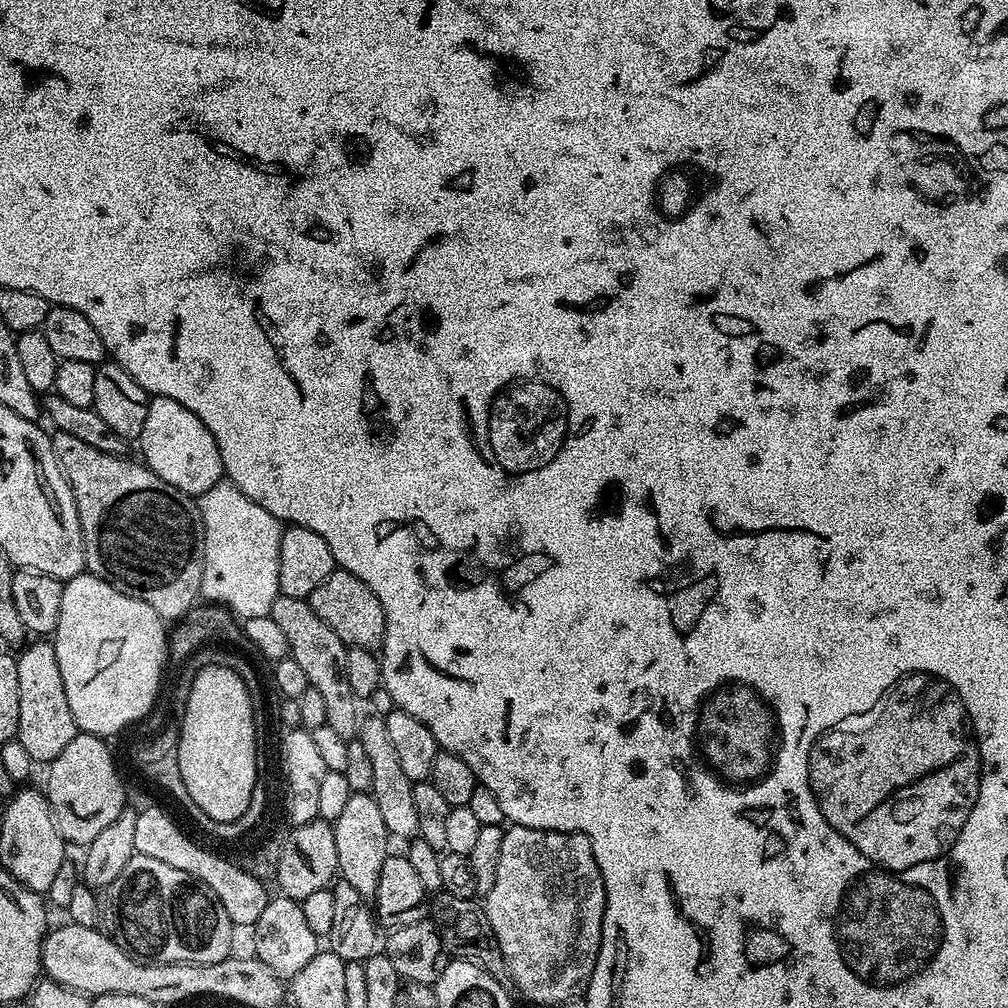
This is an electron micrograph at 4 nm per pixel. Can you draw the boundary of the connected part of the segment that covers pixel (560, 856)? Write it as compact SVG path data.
M521 824L509 827L502 838L502 851L498 854L498 874L494 874L494 886L483 897L482 907L490 926L494 930L494 938L502 950L502 958L506 958L506 966L510 970L510 978L514 988L517 988L528 1000L536 1004L554 1006L558 1002L566 1002L577 995L576 992L587 985L592 977L596 959L600 953L602 938L602 922L606 906L606 890L602 882L602 874L598 870L598 862L594 858L594 850L588 839L581 832L549 832L543 828L527 828Z

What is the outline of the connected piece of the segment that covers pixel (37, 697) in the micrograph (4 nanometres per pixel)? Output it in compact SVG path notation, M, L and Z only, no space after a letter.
M40 638L37 644L29 643L24 653L16 656L18 666L18 730L16 739L30 754L33 762L50 762L70 746L78 734L74 714L70 714L70 702L66 702L66 686L56 661L56 645Z

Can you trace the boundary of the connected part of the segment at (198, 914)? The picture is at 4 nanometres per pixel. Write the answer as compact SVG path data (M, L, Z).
M132 856L106 890L102 920L117 944L129 953L158 964L213 964L233 955L234 925L222 902L186 870L174 870L158 858Z

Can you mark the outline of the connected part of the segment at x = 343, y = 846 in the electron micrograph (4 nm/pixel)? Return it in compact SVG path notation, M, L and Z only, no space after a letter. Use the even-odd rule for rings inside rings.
M353 792L350 802L338 814L332 824L334 830L334 846L338 850L339 879L350 882L358 894L365 898L375 897L378 890L378 874L382 874L382 862L390 854L388 840L390 833L386 830L386 822L382 822L382 814L378 810L378 802L368 792Z

